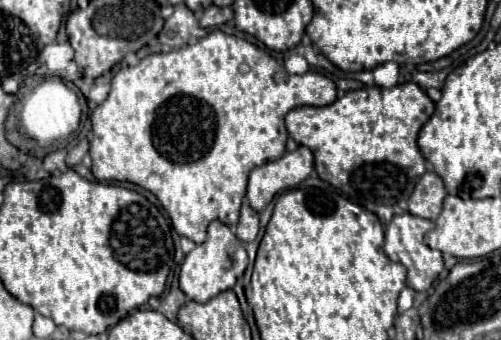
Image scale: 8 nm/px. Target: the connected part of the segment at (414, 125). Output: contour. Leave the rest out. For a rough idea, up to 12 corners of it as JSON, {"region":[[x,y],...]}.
{"region":[[415,84],[287,114],[351,202],[407,200],[435,102]]}

